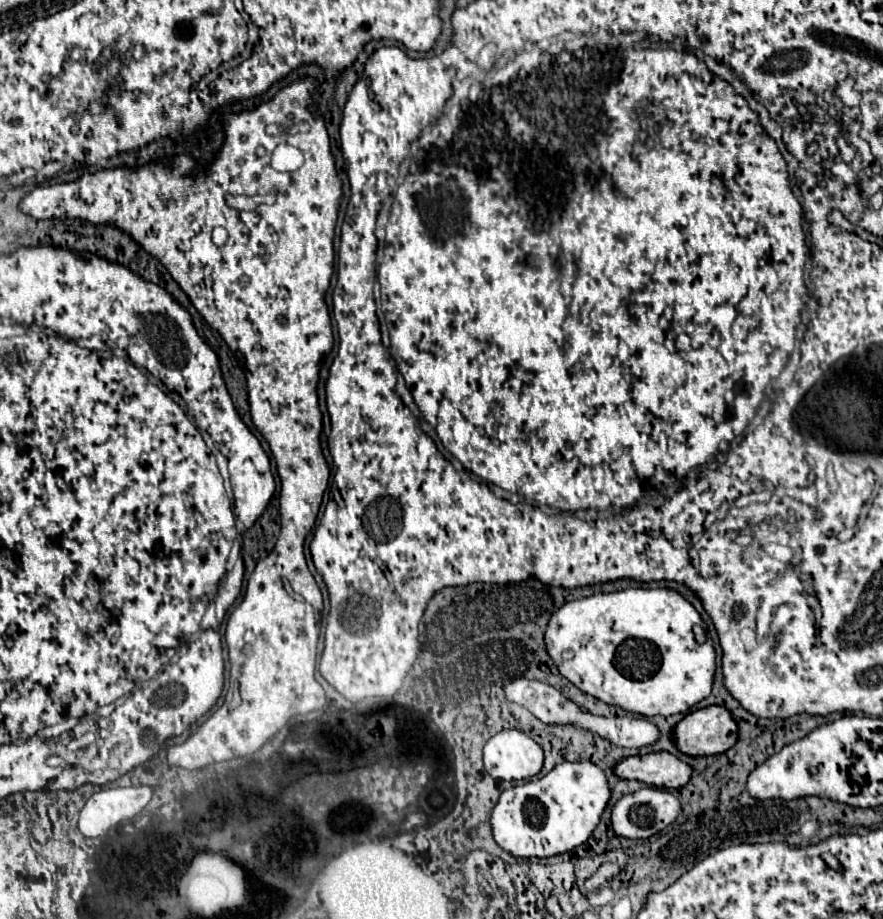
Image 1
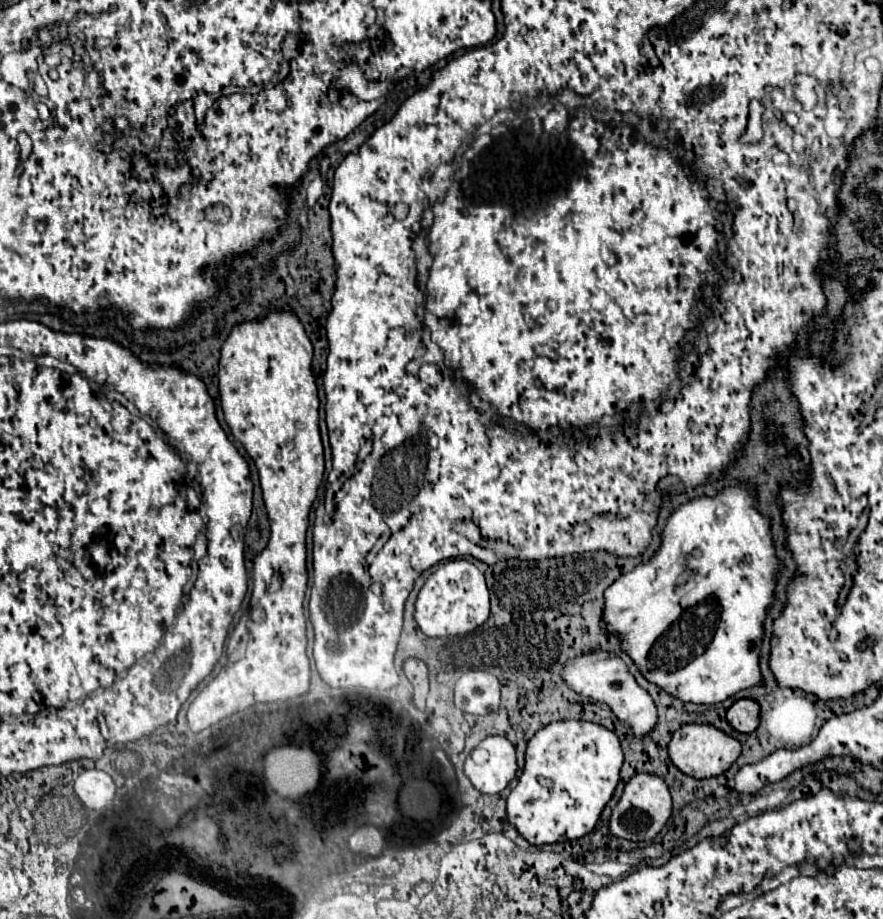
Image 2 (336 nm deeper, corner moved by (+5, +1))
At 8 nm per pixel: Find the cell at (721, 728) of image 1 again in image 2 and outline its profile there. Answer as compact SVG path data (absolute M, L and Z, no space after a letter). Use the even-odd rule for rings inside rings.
M740 699L728 709L726 717L736 731L752 733L760 721L760 705L754 699Z

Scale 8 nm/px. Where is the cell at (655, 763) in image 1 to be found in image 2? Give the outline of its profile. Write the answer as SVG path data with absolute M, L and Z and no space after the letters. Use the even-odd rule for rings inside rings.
M690 723L680 727L670 745L668 745L668 753L672 763L686 775L696 777L696 779L708 779L714 775L722 775L724 771L730 769L730 765L740 757L742 753L742 745L738 739L726 735L724 731L716 729L714 725L698 725L698 723Z

